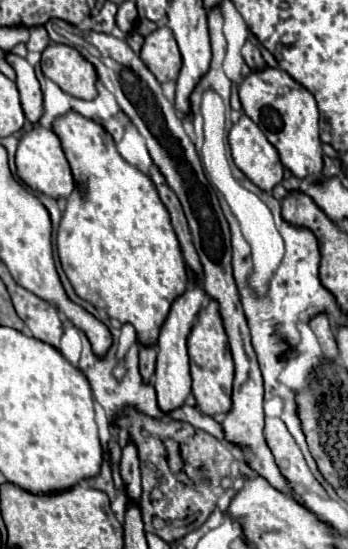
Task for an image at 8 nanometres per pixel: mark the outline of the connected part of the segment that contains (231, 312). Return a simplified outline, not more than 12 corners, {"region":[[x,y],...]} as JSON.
{"region":[[111,34],[73,46],[145,138],[185,210],[235,360],[225,438],[277,490],[263,378],[233,280],[229,224],[153,72]]}

